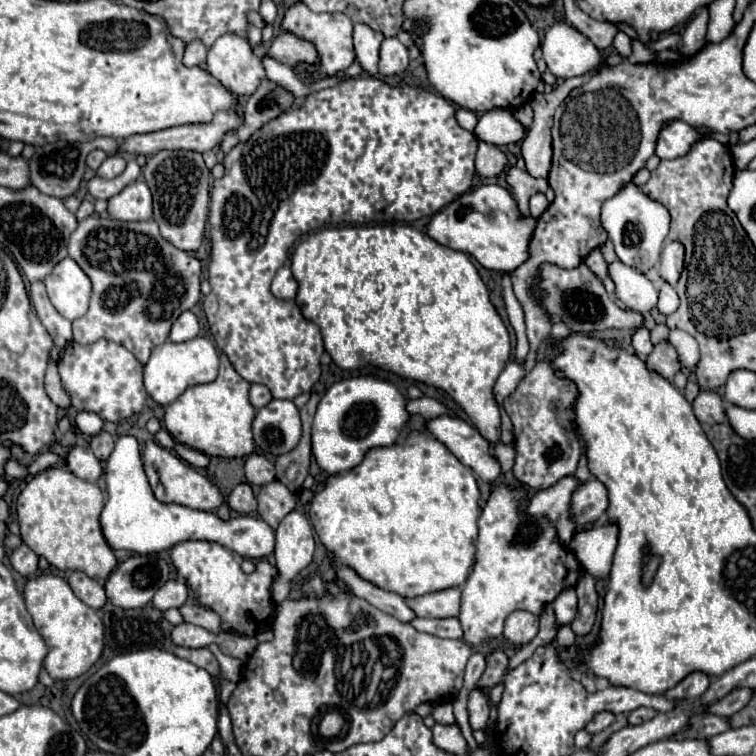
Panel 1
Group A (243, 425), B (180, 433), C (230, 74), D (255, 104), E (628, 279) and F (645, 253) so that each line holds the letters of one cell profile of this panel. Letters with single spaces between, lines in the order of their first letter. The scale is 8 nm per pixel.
A B
C
D
E
F

